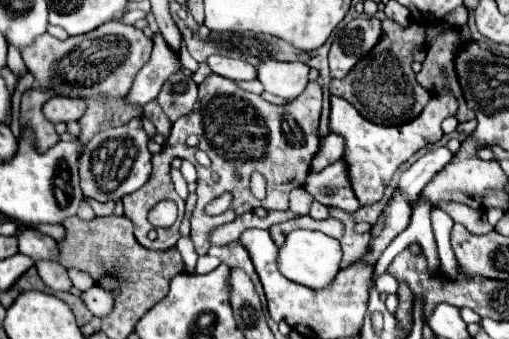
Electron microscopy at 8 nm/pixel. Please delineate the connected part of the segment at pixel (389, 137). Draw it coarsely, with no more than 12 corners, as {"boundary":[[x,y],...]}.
{"boundary":[[444,90],[400,126],[332,96],[330,132],[360,206],[378,202],[414,152],[438,142],[458,102]]}

